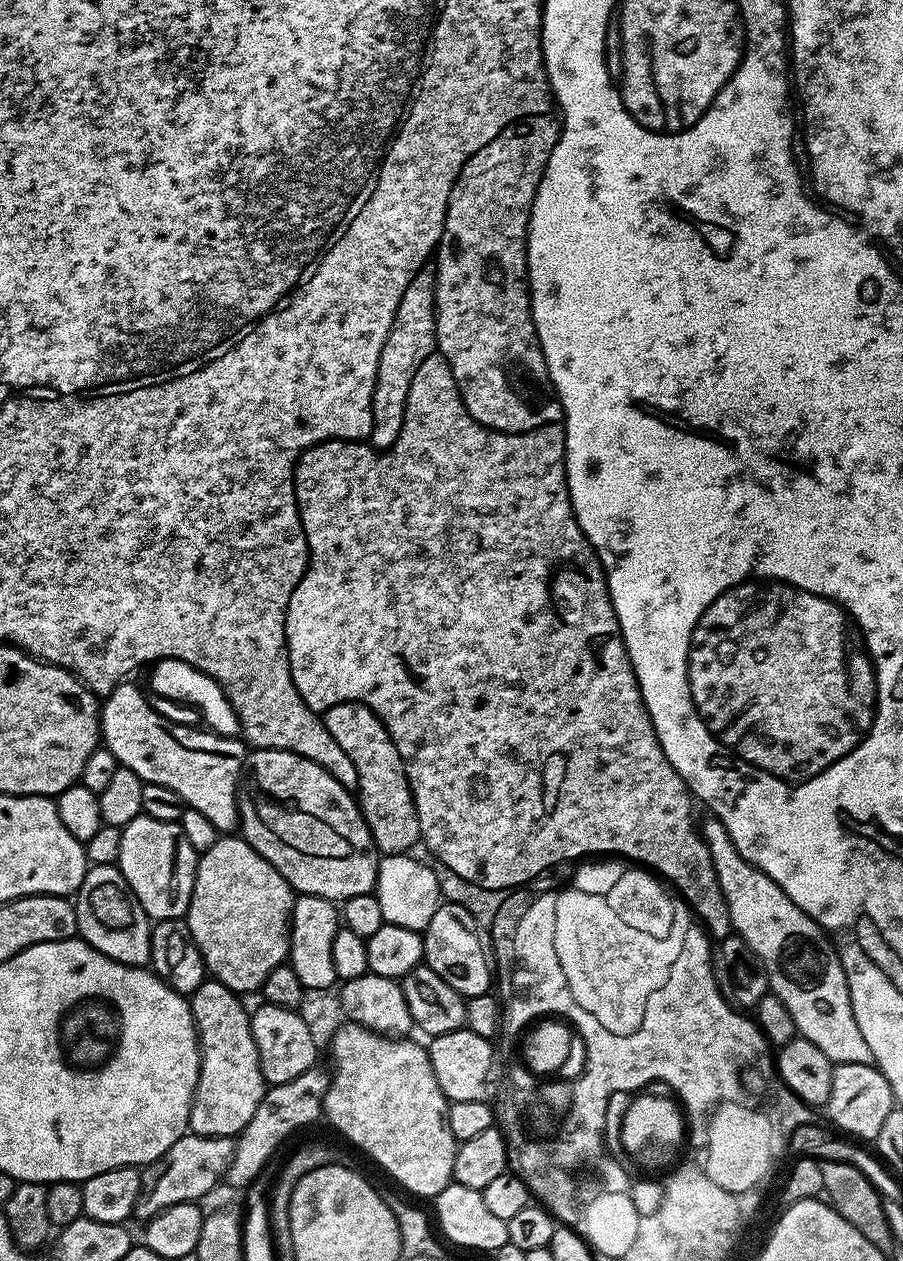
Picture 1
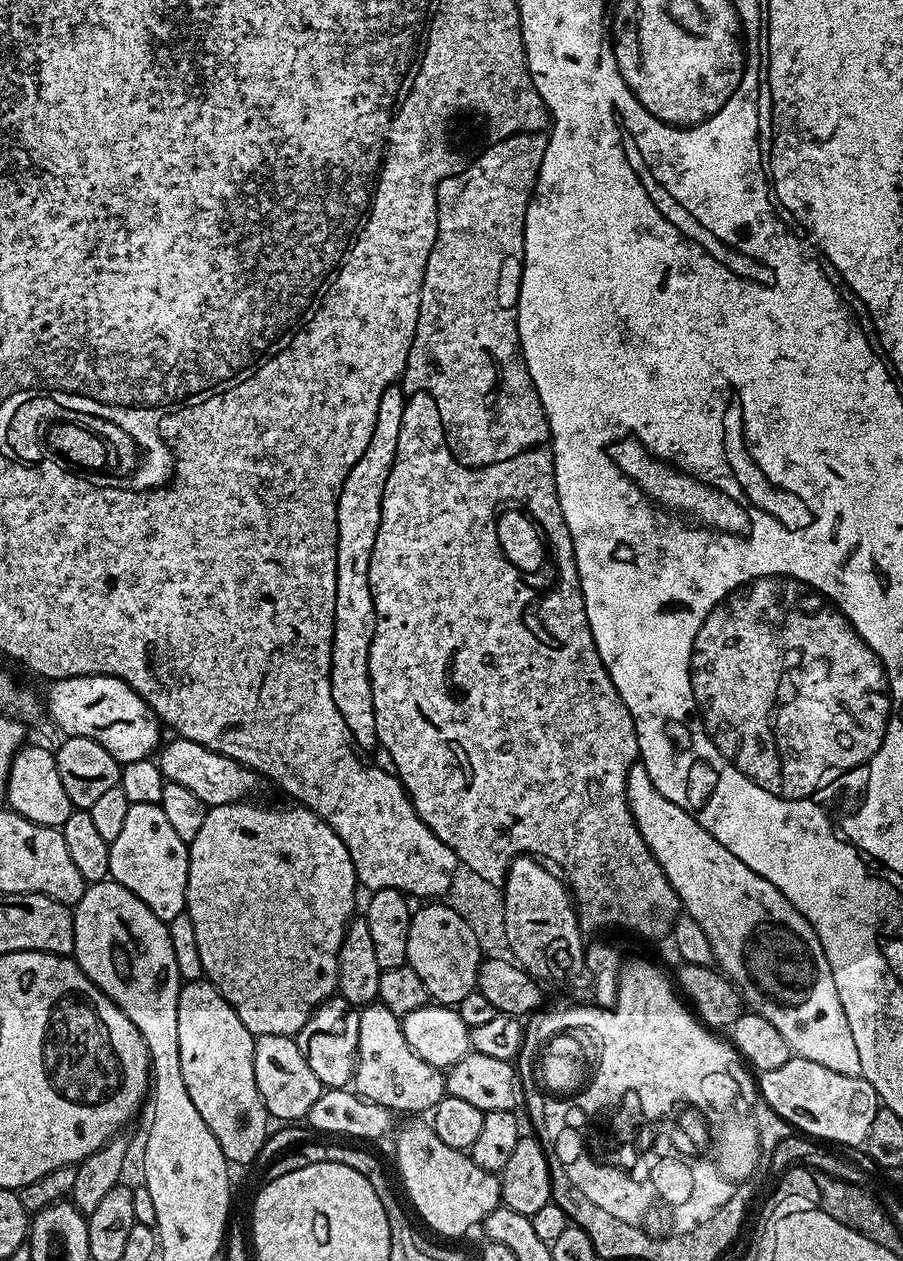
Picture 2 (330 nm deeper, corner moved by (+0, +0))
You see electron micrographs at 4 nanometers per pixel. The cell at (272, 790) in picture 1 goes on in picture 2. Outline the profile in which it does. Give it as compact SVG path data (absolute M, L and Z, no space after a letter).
M172 738L158 752L158 763L165 781L186 786L193 794L198 794L202 802L209 806L218 804L235 804L243 801L256 788L258 776L253 769L226 758L222 754L210 751L206 746L198 746L198 742Z

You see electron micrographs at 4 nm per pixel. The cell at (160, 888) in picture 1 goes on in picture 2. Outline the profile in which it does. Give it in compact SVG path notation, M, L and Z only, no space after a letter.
M129 804L122 834L109 844L109 877L134 894L160 920L178 918L188 899L188 844L178 838L158 804Z

